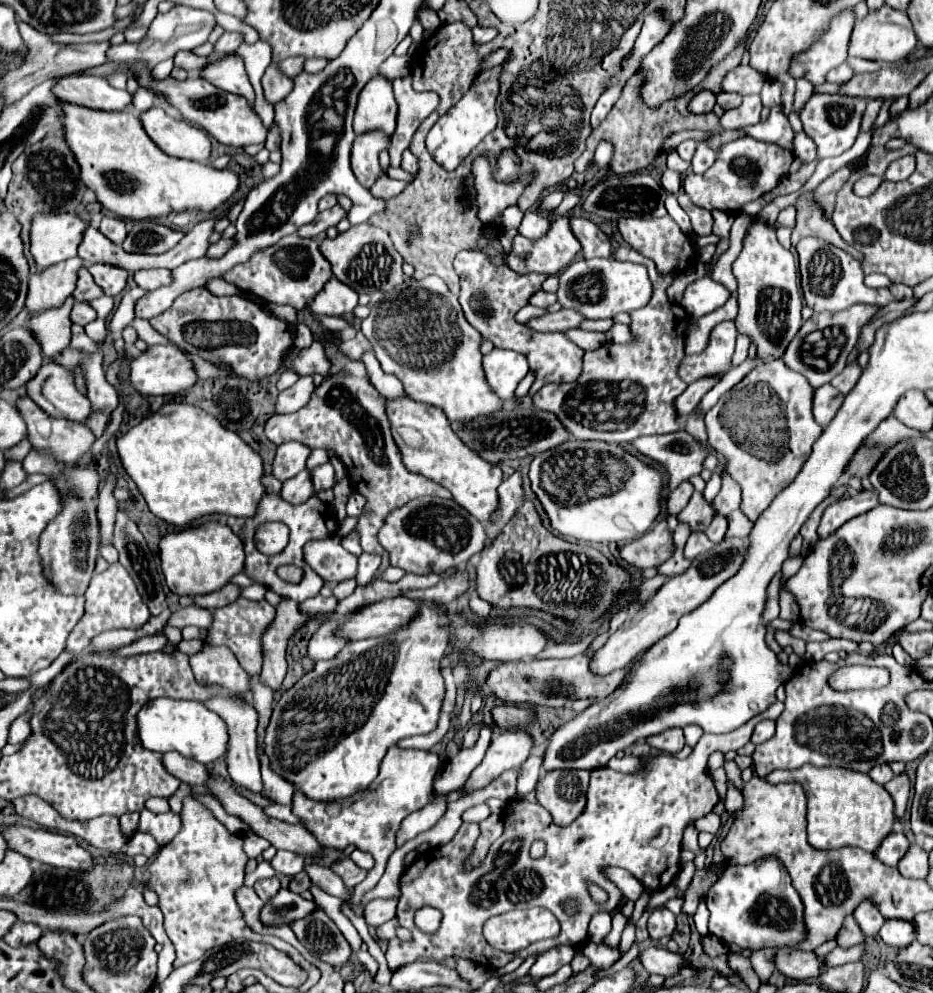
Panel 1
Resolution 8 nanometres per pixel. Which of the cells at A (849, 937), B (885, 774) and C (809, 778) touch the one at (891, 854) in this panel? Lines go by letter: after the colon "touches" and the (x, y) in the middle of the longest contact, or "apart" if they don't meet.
A: apart
B: apart
C: touches (881, 841)

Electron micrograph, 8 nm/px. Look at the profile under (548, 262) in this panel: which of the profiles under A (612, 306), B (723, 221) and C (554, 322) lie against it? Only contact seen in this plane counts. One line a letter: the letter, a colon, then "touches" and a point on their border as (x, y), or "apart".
A: touches (565, 267)
B: apart
C: apart

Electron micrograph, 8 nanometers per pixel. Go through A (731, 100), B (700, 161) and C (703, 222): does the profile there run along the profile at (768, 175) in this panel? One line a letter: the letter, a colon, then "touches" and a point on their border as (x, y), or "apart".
A: apart
B: touches (707, 169)
C: touches (693, 202)

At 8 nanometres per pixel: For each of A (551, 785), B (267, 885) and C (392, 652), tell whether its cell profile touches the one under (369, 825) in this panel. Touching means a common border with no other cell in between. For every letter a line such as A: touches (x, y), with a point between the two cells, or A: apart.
A: apart
B: apart
C: touches (352, 794)

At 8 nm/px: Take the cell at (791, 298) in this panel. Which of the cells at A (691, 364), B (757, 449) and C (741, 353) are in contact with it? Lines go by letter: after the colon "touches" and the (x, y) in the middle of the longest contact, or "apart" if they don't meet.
A: touches (735, 327)
B: touches (770, 361)
C: touches (745, 336)

